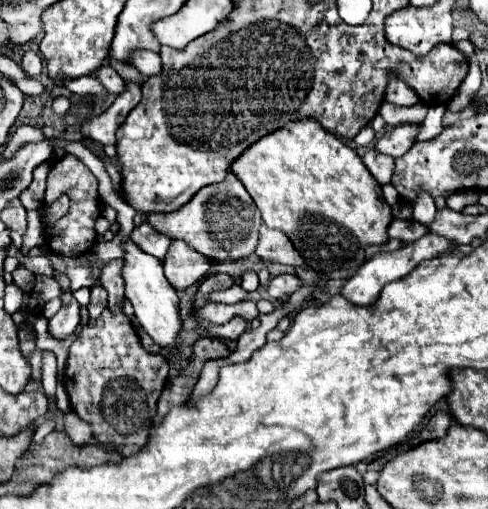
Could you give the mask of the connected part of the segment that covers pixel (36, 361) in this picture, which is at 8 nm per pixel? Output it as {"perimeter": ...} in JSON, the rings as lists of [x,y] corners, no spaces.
{"perimeter":[[[34,350],[32,352],[30,366],[32,366],[32,380],[34,382],[42,382],[42,350]]]}

